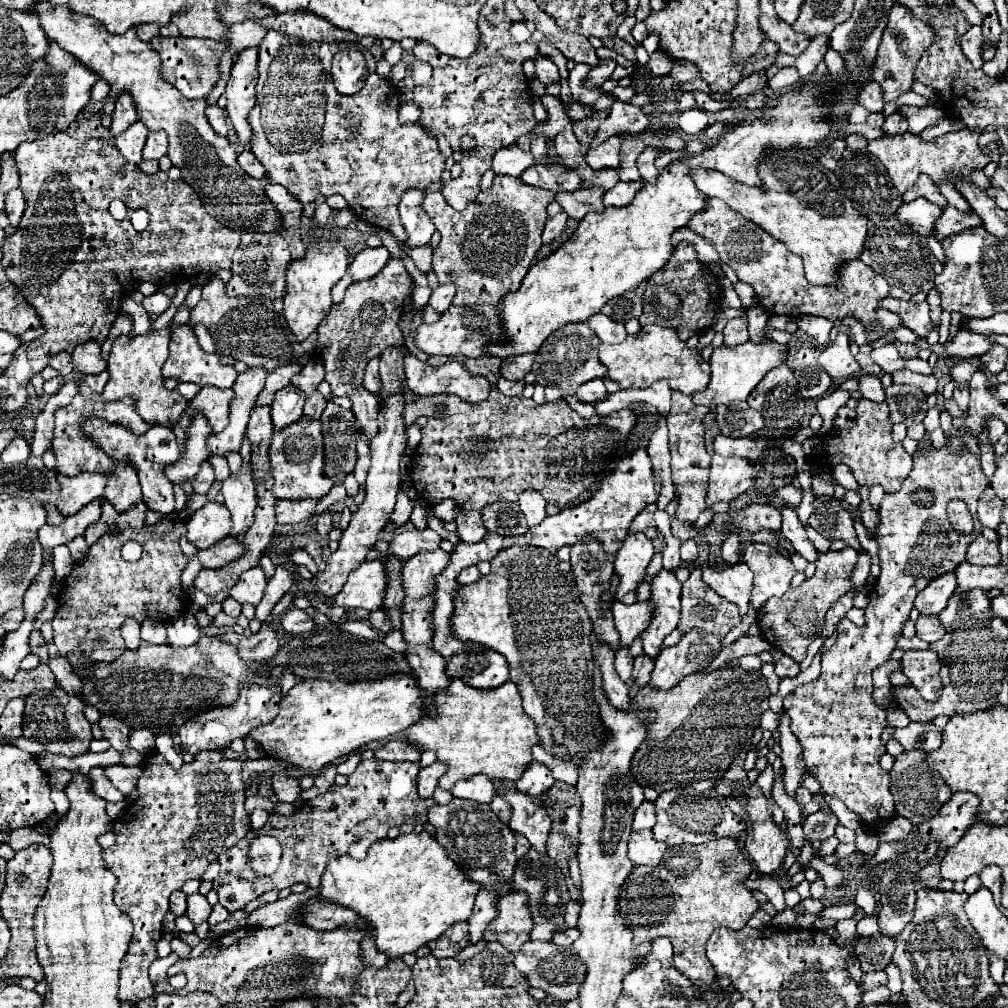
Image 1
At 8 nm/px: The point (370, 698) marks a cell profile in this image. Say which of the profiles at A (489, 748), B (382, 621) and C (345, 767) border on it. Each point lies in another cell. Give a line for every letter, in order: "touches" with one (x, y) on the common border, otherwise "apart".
A: touches (413, 721)
B: apart
C: touches (345, 755)

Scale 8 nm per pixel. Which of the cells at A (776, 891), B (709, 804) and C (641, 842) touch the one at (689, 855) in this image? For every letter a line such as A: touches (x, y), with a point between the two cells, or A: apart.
A: touches (744, 884)
B: touches (704, 842)
C: touches (656, 864)

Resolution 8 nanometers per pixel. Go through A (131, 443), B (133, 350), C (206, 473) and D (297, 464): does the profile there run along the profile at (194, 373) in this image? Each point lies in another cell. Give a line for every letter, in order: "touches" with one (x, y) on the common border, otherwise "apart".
A: apart
B: touches (166, 358)
C: apart
D: apart

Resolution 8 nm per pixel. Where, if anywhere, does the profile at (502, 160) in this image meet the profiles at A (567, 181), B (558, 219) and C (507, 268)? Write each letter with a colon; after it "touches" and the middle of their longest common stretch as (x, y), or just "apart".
A: touches (526, 168)
B: apart
C: touches (508, 175)

